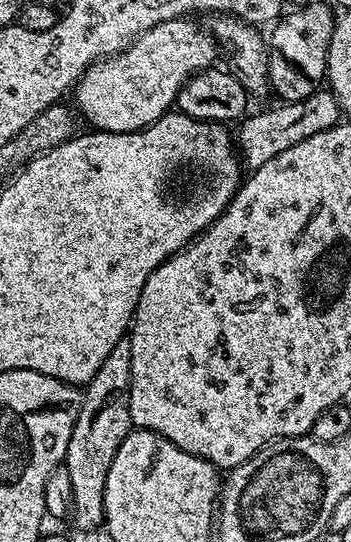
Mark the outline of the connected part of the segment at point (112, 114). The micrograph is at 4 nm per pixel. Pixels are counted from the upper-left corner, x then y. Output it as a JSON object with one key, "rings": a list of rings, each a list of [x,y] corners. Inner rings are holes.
{"rings":[[[177,17],[160,23],[141,33],[134,43],[121,53],[102,58],[96,64],[90,65],[72,93],[72,97],[78,100],[77,112],[82,117],[86,116],[94,124],[91,126],[95,130],[103,133],[131,133],[137,129],[146,129],[159,121],[164,114],[171,112],[172,106],[178,100],[178,92],[186,80],[215,64],[216,42],[213,36],[203,26],[202,30],[192,22],[193,20]]]}

